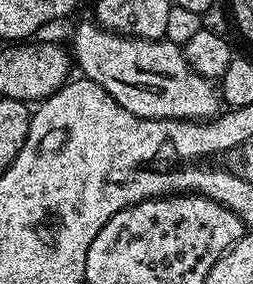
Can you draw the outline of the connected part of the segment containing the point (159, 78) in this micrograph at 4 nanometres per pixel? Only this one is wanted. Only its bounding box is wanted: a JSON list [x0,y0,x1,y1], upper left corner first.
[71,23,223,120]

